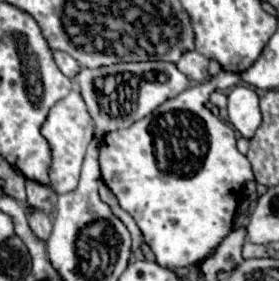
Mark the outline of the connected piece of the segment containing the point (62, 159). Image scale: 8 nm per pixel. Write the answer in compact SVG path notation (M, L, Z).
M74 88L66 98L62 98L48 114L44 126L42 126L42 136L50 142L52 148L52 166L50 166L50 180L52 180L52 190L56 194L66 194L74 190L80 178L80 166L86 154L86 146L90 144L94 136L94 122L92 116L86 110L86 104L82 100L82 94L78 88Z

